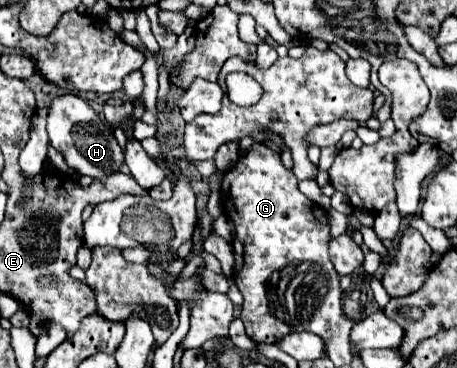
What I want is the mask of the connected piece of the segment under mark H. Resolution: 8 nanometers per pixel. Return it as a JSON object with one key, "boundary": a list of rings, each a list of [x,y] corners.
{"boundary":[[[67,93],[53,99],[49,115],[47,115],[47,133],[49,133],[51,145],[65,155],[67,165],[81,175],[105,177],[113,171],[119,171],[119,167],[125,161],[125,155],[117,139],[113,137],[111,129],[103,127],[93,107],[77,95]]]}

